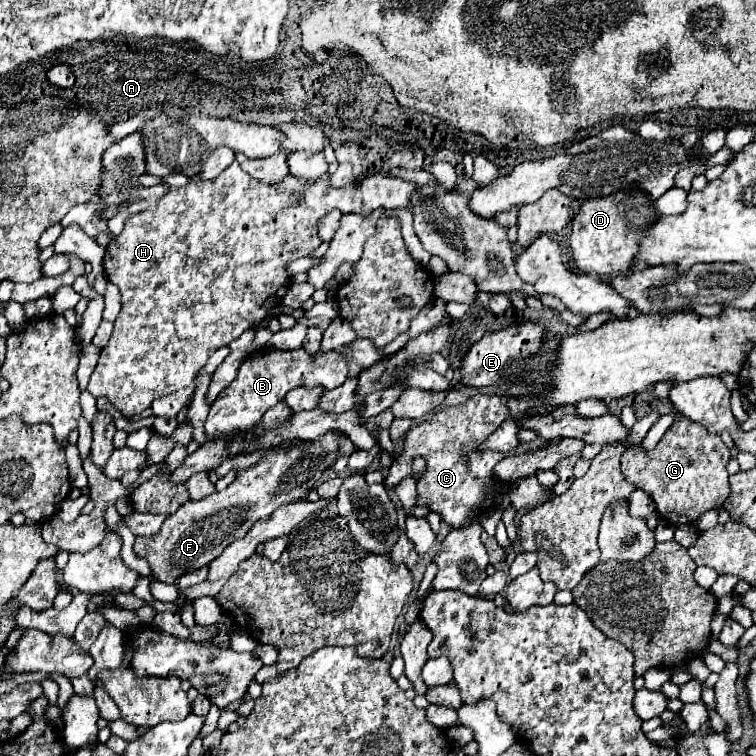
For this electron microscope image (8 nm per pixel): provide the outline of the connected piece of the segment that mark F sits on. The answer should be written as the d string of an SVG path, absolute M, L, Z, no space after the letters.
M326 431L318 439L300 441L288 451L270 451L264 461L238 473L224 491L216 491L200 501L184 503L176 513L166 517L156 535L136 537L134 553L150 563L152 577L162 583L176 583L182 573L208 565L230 543L246 537L256 521L270 519L280 505L306 499L308 493L322 481L326 471L336 463L340 439L342 431Z

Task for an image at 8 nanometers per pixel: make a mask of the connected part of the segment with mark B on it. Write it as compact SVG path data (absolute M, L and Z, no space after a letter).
M274 347L258 349L244 359L238 377L224 391L220 391L218 399L210 407L208 419L204 423L204 433L208 439L214 439L224 433L230 435L242 429L250 429L262 419L262 415L270 407L280 403L290 389L322 387L326 393L334 387L340 387L346 379L348 379L348 359L338 351L318 351L314 355L308 355L304 349L296 351L282 351Z

